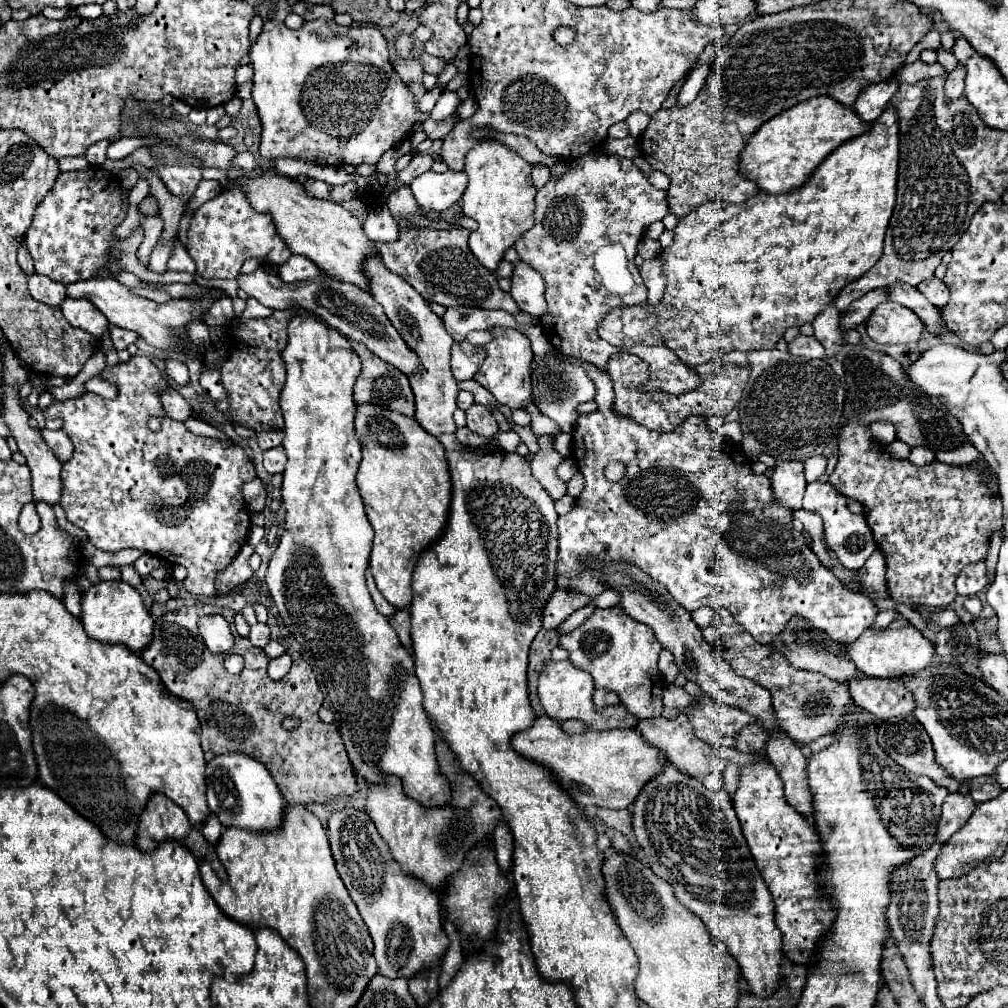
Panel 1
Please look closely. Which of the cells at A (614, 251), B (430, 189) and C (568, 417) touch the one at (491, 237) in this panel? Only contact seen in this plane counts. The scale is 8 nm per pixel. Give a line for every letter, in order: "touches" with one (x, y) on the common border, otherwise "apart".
A: touches (533, 216)
B: touches (465, 185)
C: apart

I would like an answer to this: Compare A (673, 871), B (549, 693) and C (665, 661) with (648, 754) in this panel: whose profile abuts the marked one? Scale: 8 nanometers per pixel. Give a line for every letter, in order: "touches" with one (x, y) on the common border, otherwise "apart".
A: touches (647, 783)
B: touches (611, 729)
C: apart

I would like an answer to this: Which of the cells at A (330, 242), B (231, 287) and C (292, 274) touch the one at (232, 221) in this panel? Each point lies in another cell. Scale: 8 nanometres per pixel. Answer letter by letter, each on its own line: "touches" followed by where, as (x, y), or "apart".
A: touches (269, 214)
B: touches (215, 278)
C: touches (283, 263)

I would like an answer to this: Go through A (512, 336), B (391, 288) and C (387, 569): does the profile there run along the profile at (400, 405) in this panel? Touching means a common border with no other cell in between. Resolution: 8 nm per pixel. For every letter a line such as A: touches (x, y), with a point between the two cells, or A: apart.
A: apart
B: touches (412, 393)
C: touches (386, 408)

